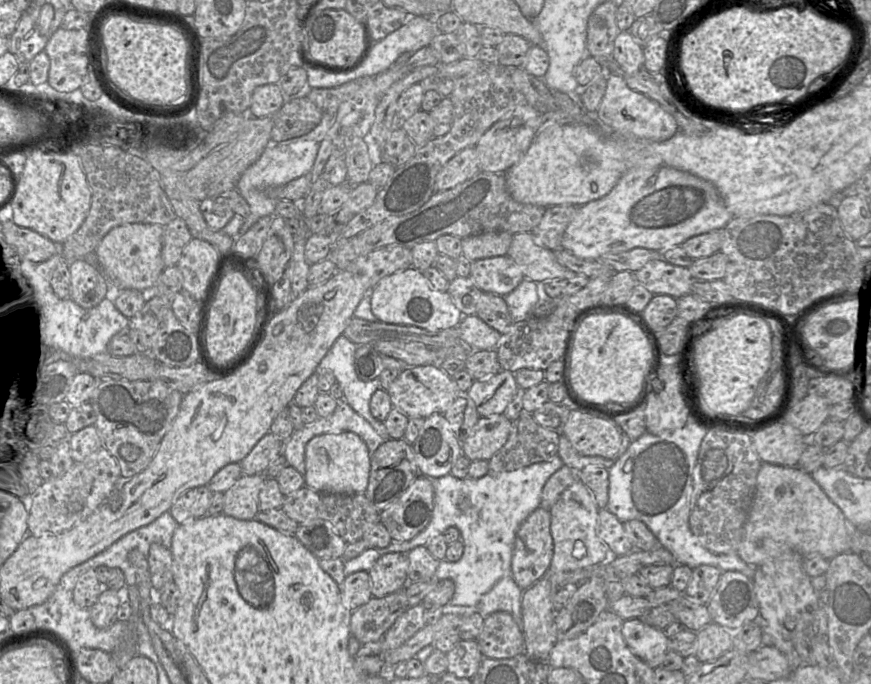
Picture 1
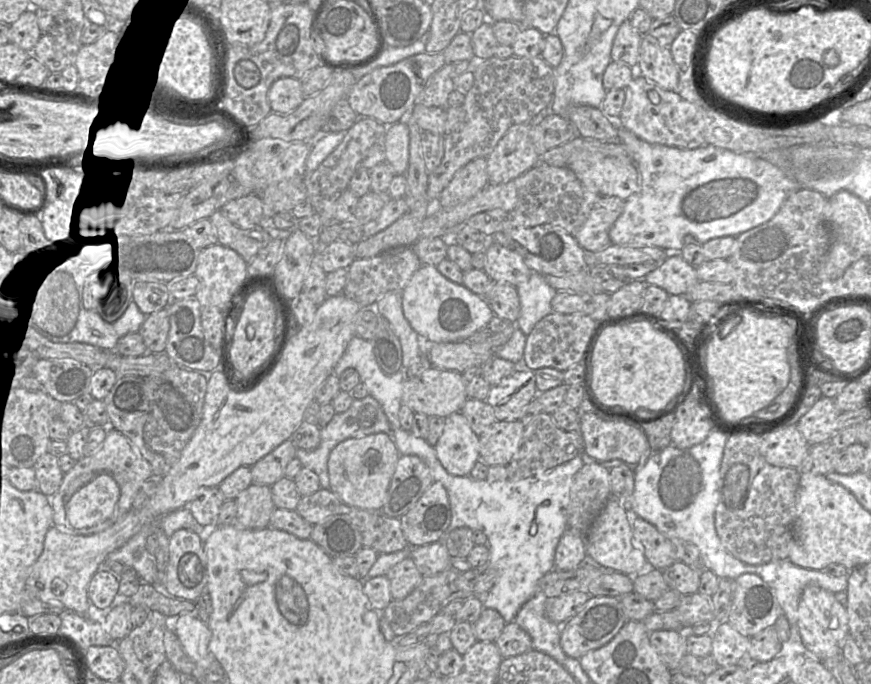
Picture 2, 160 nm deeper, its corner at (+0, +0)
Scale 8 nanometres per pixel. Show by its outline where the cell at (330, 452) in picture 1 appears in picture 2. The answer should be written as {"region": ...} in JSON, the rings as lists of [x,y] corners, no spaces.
{"region":[[[386,433],[346,439],[329,454],[329,489],[352,507],[380,512],[400,456],[393,438]]]}

